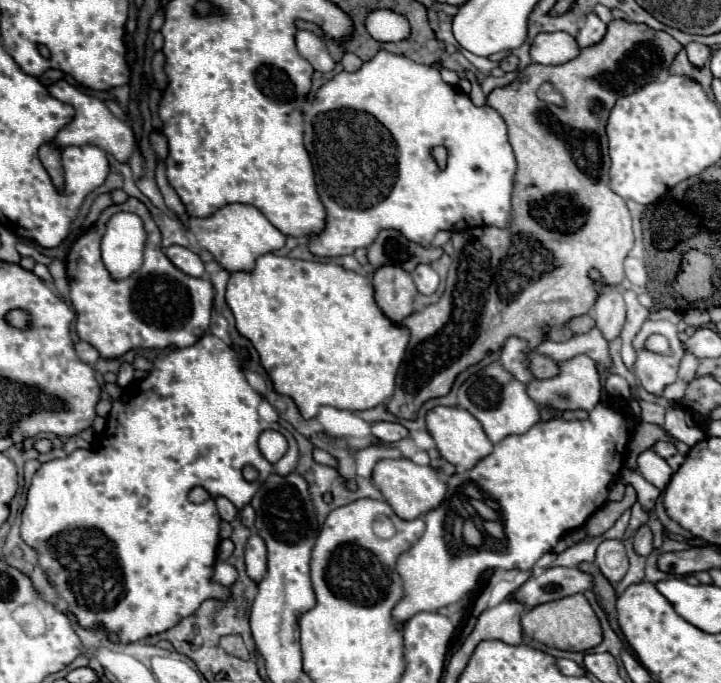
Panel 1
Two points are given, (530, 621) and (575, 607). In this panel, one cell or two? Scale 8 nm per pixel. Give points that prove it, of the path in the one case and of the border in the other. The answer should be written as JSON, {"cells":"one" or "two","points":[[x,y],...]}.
{"cells":"one","points":[[553,608]]}

